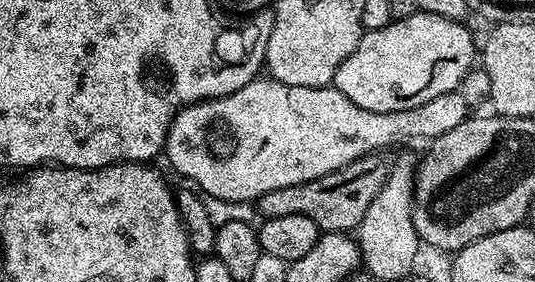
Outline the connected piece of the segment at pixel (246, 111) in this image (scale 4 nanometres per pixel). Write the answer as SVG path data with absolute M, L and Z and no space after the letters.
M257 79L225 97L199 101L182 109L168 132L166 158L209 198L255 202L266 191L330 175L391 145L454 131L470 116L468 101L462 94L457 91L438 95L438 99L413 109L379 113L358 107L332 85L294 87Z

